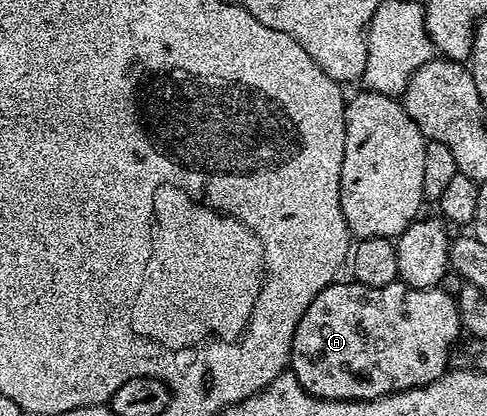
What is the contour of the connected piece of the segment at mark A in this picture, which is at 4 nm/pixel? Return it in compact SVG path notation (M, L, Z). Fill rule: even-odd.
M353 281L341 282L330 283L319 297L315 297L315 301L311 301L311 305L307 305L307 313L303 313L291 341L291 374L297 378L299 385L303 385L303 389L307 389L307 393L320 399L378 399L396 391L422 387L446 374L449 353L463 335L460 311L452 294L448 295L441 287L415 289L400 281L385 288L368 287ZM381 315L385 318L386 329L397 334L397 344L386 349L385 359L381 359L381 351L375 344L361 344L361 334L371 334Z

